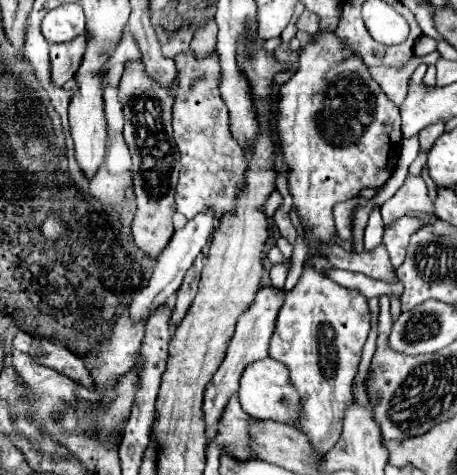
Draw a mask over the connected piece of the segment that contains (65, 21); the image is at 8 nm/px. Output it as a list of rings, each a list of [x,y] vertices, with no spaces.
[[[68,3],[52,9],[42,21],[42,33],[50,43],[66,43],[82,35],[86,29],[84,11],[80,3]]]

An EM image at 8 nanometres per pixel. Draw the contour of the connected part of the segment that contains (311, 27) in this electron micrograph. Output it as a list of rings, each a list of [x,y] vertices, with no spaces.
[[[304,11],[298,21],[298,31],[306,31],[306,33],[316,35],[318,33],[318,17],[312,15],[310,11]]]

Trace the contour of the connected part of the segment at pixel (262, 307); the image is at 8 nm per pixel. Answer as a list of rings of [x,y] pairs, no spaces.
[[[266,285],[266,287],[258,289],[252,305],[246,309],[246,313],[240,315],[238,325],[236,325],[236,333],[234,333],[230,347],[228,347],[228,353],[226,353],[226,359],[222,361],[220,369],[212,377],[210,385],[204,389],[202,413],[204,413],[206,427],[212,427],[212,425],[216,425],[216,421],[220,421],[220,413],[224,411],[230,395],[234,391],[238,391],[240,377],[242,377],[244,369],[248,367],[248,363],[268,357],[268,345],[270,345],[270,337],[274,333],[274,325],[276,325],[276,317],[278,317],[278,309],[282,307],[282,301],[284,301],[284,289],[276,289],[272,285]]]

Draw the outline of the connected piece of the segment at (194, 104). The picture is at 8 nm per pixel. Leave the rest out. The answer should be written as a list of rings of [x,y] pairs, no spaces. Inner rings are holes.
[[[192,49],[174,57],[178,69],[178,91],[172,105],[172,127],[176,145],[180,151],[180,181],[176,187],[176,211],[186,219],[212,207],[216,219],[222,219],[236,201],[242,189],[242,177],[246,171],[244,151],[230,133],[228,107],[220,97],[220,61],[216,49],[204,57],[196,57]]]

